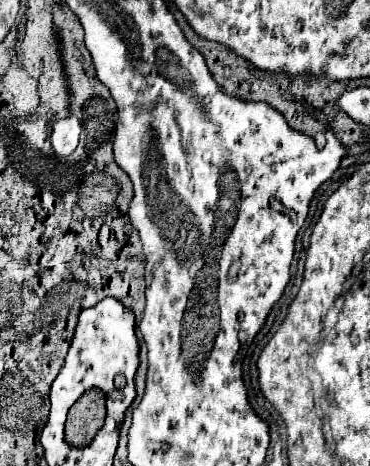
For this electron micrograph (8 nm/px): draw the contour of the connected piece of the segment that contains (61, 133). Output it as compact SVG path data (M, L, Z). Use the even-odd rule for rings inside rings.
M75 116L57 120L53 124L51 132L51 146L57 156L69 156L75 152L79 144L79 134L81 134L81 122Z

